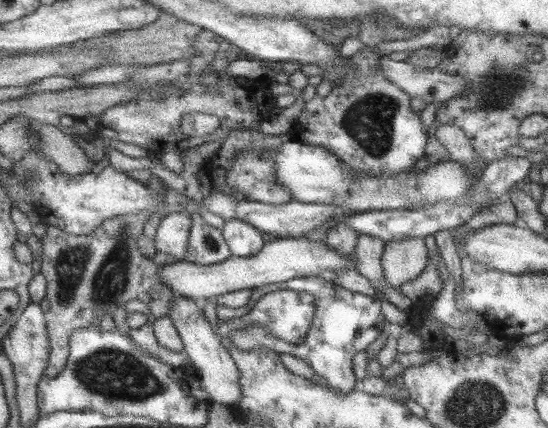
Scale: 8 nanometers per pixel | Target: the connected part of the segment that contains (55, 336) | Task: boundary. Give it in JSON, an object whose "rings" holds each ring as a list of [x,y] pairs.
{"rings":[[[155,177],[146,184],[154,194],[158,194],[158,207],[108,218],[96,231],[85,236],[71,235],[57,225],[48,225],[43,238],[46,260],[44,267],[39,267],[49,281],[48,295],[41,303],[52,338],[52,357],[46,376],[58,377],[68,367],[74,333],[82,328],[100,328],[105,313],[114,315],[116,309],[125,307],[134,299],[148,304],[157,317],[172,313],[178,295],[162,283],[162,277],[158,277],[162,265],[152,261],[152,257],[142,255],[138,241],[153,214],[158,215],[167,207],[166,185],[170,186],[170,183]]]}

